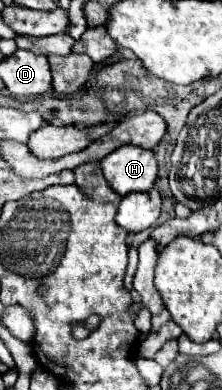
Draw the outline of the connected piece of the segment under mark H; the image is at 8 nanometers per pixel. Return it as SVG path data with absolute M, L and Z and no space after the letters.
M121 146L119 150L107 154L99 164L105 180L119 196L135 190L151 190L159 174L155 152L141 146Z

